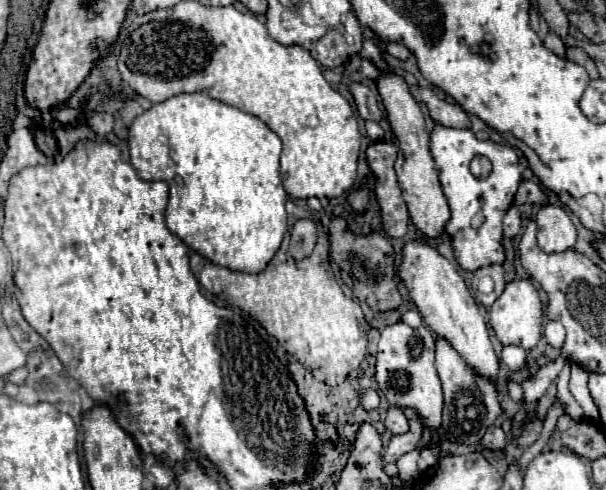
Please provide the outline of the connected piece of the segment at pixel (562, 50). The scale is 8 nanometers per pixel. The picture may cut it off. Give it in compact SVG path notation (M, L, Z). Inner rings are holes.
M552 30L546 34L546 38L542 40L542 44L544 44L550 52L554 52L556 56L562 56L562 58L566 56L566 46L564 46L564 42L562 42Z

